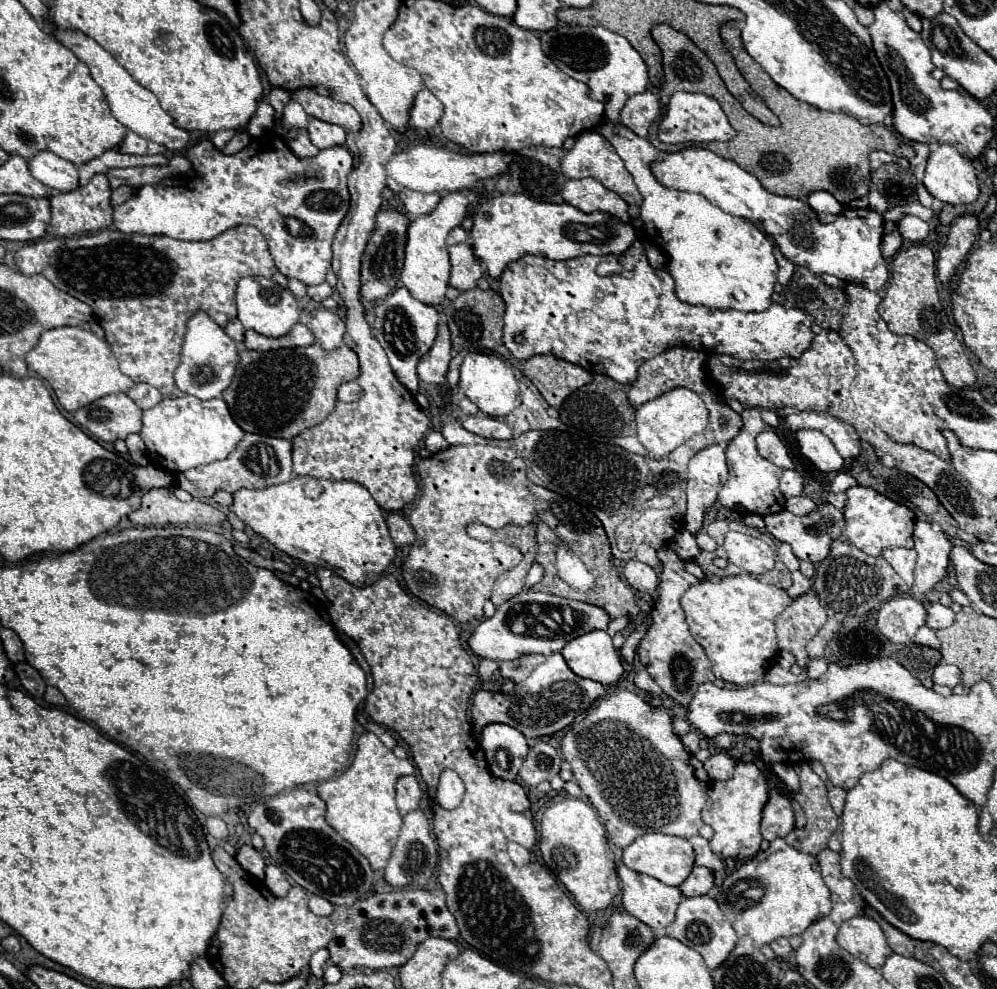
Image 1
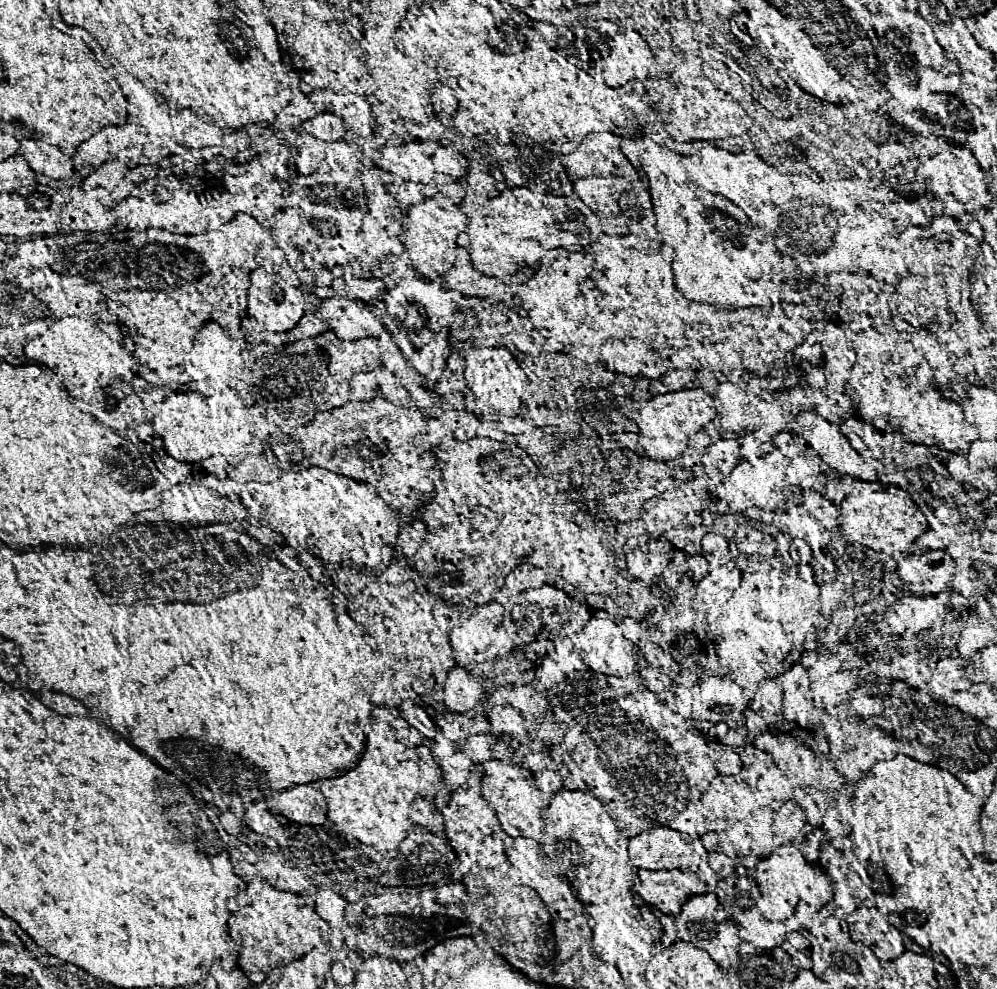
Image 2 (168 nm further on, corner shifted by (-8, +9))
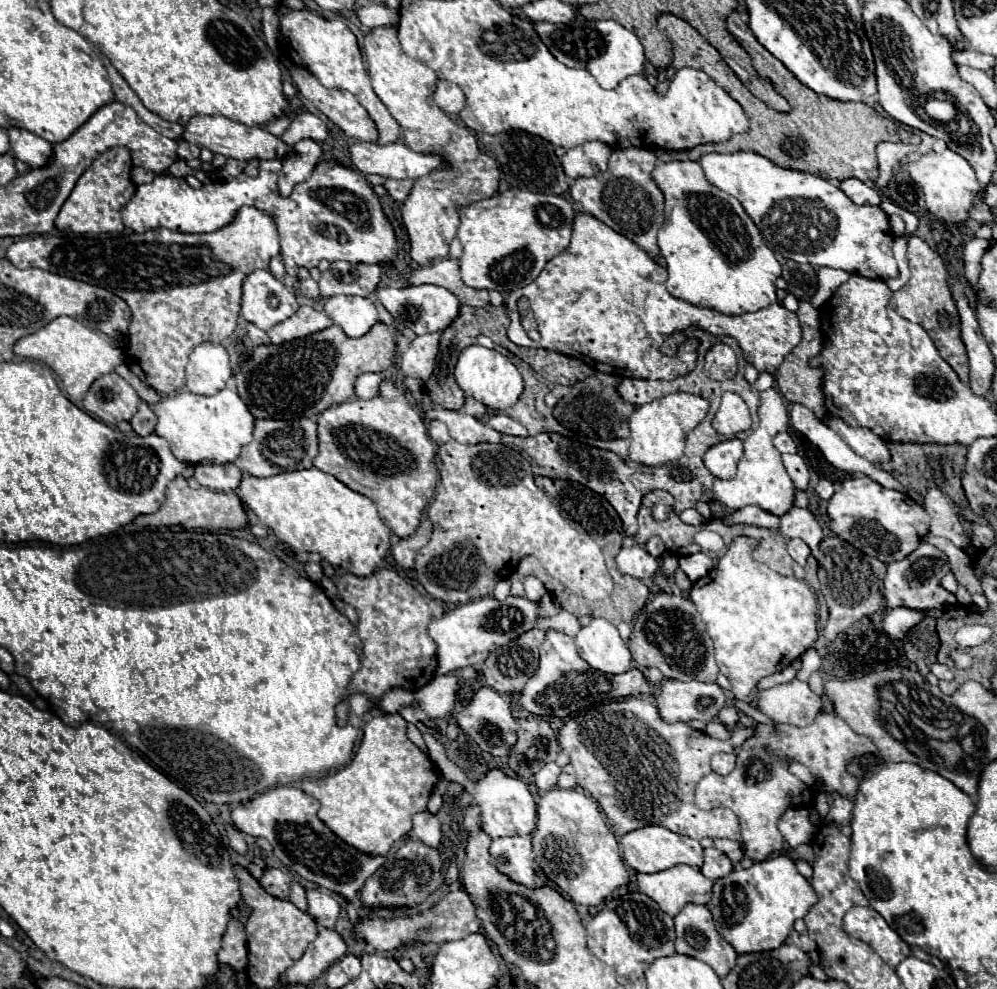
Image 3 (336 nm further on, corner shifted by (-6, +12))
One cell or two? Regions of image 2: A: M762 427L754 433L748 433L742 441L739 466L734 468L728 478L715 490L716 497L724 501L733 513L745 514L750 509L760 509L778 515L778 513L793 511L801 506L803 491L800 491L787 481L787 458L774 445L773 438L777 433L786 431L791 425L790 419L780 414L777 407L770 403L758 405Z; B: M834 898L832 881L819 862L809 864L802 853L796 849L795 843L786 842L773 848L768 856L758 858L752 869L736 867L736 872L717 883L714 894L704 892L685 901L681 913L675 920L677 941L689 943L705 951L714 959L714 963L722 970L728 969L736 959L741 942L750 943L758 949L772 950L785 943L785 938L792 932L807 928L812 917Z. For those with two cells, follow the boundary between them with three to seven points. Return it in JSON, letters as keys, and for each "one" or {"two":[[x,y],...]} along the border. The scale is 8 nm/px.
{"A":"one","B":{"two":[[713,894],[713,897],[727,913],[737,929],[741,941]]}}

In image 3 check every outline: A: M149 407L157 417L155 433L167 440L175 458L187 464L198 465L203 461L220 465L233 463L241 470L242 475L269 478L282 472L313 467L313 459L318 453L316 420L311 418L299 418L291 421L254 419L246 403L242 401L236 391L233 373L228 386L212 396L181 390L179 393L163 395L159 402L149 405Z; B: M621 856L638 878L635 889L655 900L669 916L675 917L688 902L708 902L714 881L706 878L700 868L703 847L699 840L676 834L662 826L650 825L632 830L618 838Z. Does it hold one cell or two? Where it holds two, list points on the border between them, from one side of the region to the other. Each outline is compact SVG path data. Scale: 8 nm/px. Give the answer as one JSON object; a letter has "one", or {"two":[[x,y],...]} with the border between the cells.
{"A":{"two":[[255,419],[252,436],[240,449],[233,463]]},"B":{"two":[[699,869],[692,865],[678,863],[653,873],[637,872],[635,874]]}}

